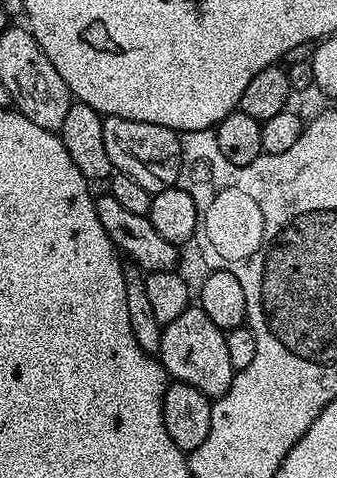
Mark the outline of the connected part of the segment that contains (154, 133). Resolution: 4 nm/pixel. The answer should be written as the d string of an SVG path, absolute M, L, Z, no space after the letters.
M106 117L103 121L103 144L114 171L131 176L154 195L176 187L181 176L181 139L178 131L139 120Z

